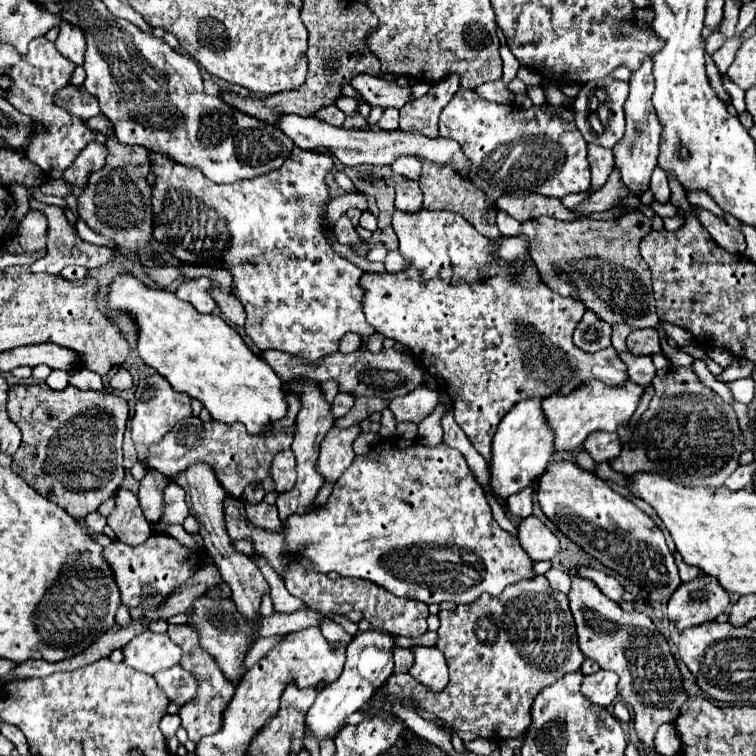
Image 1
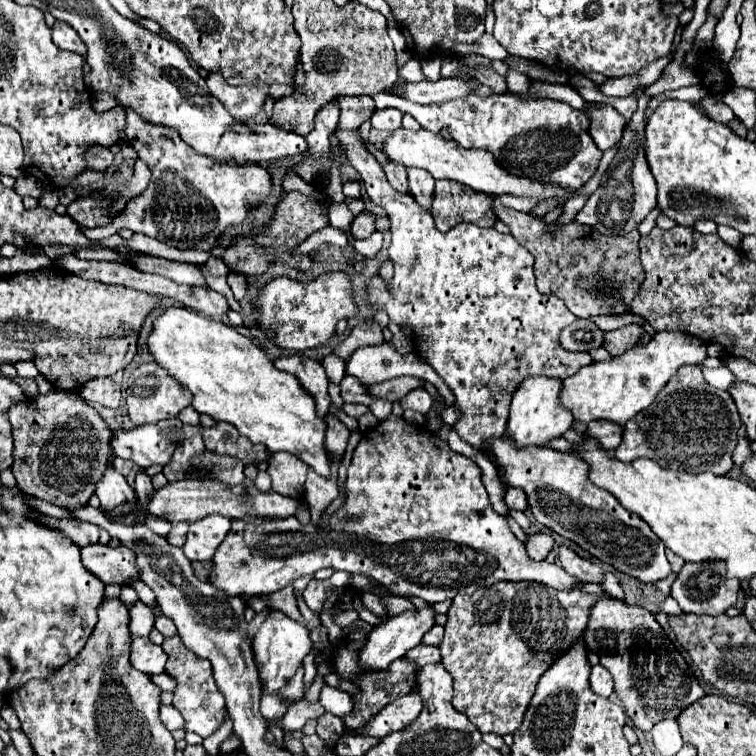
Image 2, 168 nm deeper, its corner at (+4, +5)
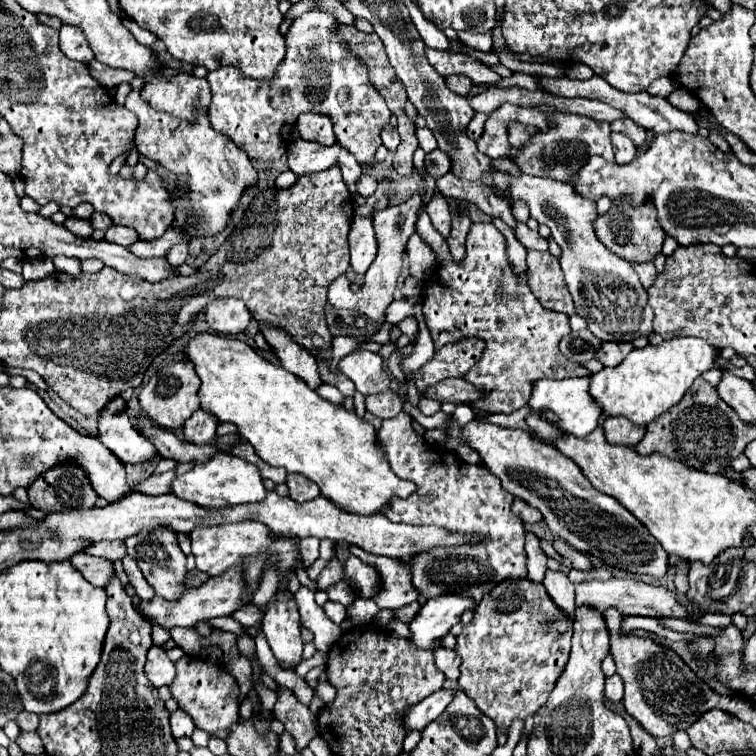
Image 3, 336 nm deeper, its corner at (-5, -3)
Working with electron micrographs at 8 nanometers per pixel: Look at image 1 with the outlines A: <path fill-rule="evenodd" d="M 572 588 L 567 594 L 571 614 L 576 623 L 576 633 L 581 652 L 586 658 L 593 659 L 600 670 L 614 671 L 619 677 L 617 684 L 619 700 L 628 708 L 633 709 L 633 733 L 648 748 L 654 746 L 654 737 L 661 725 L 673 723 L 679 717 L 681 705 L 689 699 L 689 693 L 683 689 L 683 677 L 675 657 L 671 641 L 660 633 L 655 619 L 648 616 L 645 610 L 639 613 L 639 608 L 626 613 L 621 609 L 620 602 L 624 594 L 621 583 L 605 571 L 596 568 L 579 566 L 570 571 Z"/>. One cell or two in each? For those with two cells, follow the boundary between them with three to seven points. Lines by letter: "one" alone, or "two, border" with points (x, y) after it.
A: two, border (573, 571), (580, 578), (589, 579), (609, 598), (619, 603)

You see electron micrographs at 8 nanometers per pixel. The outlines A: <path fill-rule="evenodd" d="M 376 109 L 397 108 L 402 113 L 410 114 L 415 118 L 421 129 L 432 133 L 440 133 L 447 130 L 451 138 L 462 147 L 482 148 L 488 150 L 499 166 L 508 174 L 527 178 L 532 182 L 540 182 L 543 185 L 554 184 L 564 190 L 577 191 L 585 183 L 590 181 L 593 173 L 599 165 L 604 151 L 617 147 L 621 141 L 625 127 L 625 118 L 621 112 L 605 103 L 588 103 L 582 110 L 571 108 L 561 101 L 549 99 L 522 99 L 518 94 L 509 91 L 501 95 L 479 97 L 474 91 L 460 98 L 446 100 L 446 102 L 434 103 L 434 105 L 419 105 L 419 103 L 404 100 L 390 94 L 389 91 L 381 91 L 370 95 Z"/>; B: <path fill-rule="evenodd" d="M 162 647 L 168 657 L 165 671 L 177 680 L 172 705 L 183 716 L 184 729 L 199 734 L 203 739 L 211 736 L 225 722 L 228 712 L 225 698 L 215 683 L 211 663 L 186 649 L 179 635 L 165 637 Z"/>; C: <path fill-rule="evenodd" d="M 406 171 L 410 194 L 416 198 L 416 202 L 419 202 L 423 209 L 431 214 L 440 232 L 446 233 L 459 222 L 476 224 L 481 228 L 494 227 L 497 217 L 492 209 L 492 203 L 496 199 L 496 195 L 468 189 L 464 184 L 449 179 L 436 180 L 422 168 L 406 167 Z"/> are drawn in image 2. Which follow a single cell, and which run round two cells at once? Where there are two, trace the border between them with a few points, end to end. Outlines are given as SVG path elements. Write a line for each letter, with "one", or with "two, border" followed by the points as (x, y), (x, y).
A: two, border (581, 111), (588, 119), (588, 134), (603, 151)
B: one
C: two, border (436, 180), (432, 195), (429, 210)

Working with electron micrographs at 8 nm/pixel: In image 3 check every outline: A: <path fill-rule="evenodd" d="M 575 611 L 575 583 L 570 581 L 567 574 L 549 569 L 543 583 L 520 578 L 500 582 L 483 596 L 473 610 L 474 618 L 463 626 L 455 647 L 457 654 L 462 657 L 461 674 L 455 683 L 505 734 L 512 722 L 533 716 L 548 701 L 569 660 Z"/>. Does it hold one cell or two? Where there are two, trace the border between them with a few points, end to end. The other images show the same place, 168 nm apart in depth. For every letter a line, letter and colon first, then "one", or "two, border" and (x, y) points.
A: two, border (543, 583), (542, 585), (547, 596), (571, 620)

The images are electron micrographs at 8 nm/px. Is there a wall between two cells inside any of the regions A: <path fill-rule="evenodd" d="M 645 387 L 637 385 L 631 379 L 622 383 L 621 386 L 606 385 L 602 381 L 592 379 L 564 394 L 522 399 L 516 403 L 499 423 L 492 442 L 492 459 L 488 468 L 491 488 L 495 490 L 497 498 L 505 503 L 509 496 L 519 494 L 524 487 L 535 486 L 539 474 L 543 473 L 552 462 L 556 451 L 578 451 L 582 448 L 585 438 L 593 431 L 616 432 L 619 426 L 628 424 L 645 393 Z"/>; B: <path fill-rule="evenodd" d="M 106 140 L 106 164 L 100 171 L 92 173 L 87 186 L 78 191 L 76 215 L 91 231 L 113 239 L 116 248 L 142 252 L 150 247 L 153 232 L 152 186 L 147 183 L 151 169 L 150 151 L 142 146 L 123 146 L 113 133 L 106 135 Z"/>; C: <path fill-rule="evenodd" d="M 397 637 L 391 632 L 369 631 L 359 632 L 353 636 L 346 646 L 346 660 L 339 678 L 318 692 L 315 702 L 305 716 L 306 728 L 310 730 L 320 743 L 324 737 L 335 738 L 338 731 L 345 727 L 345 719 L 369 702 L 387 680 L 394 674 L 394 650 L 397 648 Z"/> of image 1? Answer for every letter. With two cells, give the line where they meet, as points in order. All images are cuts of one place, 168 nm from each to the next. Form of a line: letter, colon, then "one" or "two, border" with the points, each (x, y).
A: two, border (543, 398), (541, 402), (542, 412), (554, 433), (554, 448), (556, 450)
B: one
C: one

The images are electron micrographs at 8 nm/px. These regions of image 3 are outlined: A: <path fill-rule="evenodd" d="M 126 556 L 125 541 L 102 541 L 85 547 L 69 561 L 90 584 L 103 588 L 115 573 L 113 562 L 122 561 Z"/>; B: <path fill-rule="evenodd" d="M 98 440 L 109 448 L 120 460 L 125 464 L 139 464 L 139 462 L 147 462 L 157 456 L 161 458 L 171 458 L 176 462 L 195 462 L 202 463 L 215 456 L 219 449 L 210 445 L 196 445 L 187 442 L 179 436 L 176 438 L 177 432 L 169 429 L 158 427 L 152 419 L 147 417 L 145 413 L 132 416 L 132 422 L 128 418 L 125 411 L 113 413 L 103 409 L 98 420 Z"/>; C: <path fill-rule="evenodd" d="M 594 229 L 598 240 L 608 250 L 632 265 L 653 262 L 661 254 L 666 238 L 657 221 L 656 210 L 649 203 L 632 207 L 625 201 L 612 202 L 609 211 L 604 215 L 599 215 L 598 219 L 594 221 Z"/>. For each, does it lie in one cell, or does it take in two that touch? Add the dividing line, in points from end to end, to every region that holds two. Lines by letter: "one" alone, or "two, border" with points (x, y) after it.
A: two, border (83, 552), (105, 557), (112, 563)
B: two, border (132, 422), (135, 429), (154, 446), (158, 455)
C: one

